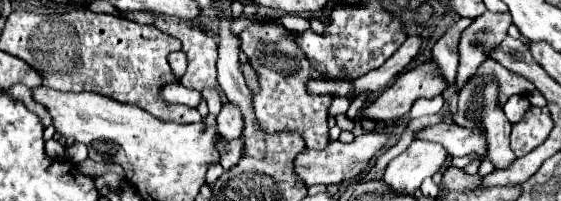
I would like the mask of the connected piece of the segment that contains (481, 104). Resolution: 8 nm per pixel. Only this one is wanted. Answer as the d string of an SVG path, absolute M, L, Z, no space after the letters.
M478 76L474 80L470 80L462 90L460 90L460 110L458 114L454 116L456 124L458 126L478 126L482 124L488 132L488 152L486 152L486 160L490 160L496 168L508 168L516 156L510 148L510 142L508 142L508 136L510 136L510 122L508 118L504 116L504 112L496 106L496 92L498 92L498 86L496 86L496 80L494 78L486 78L486 76Z

